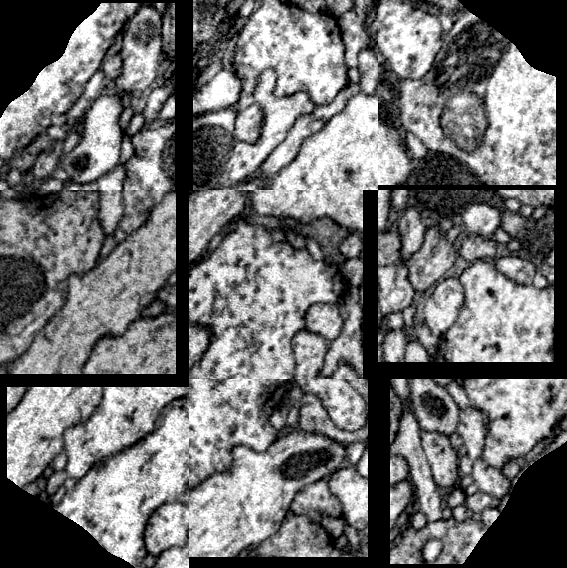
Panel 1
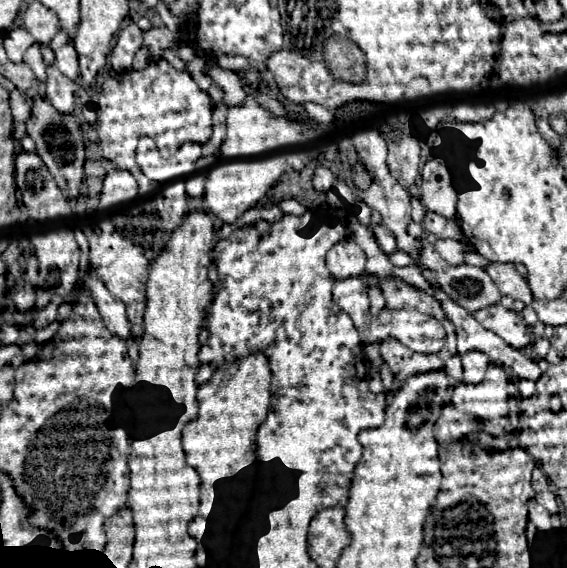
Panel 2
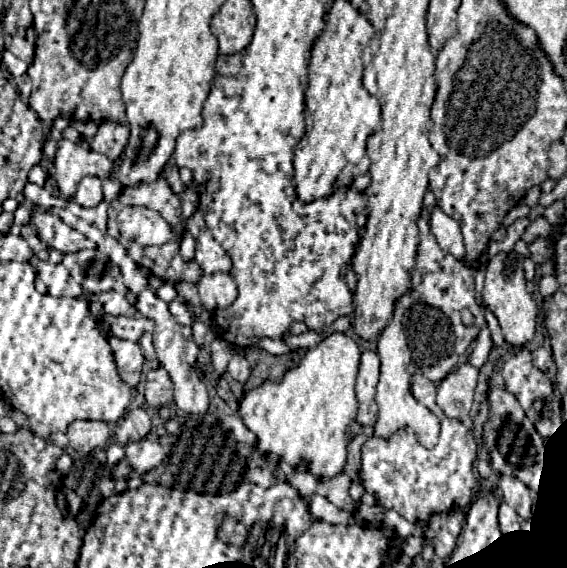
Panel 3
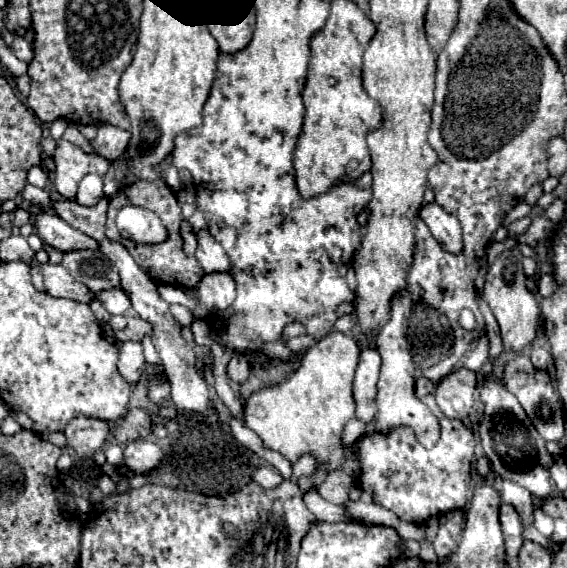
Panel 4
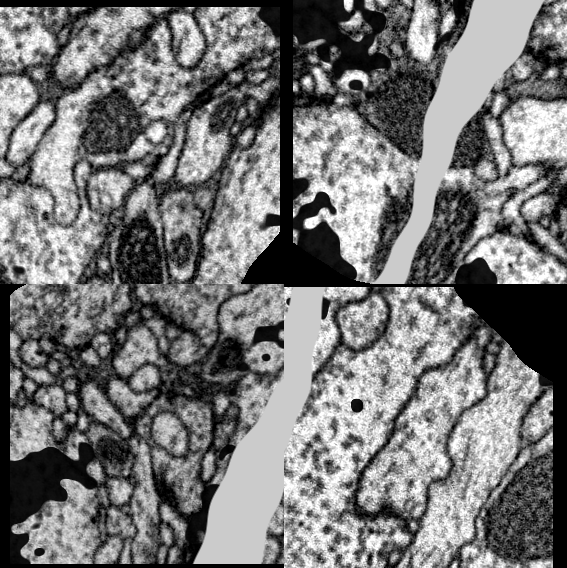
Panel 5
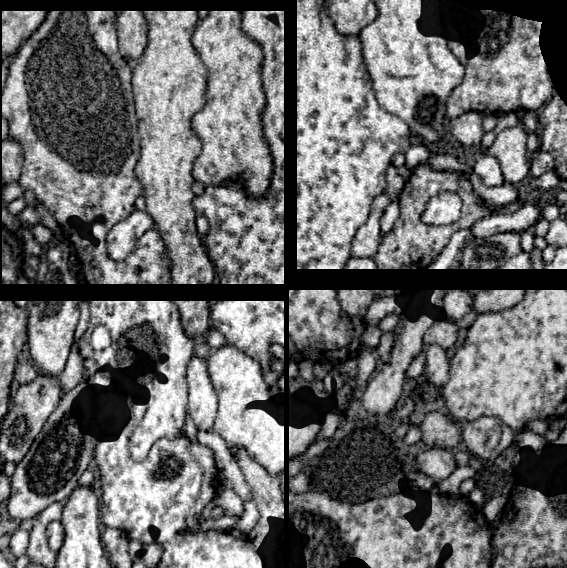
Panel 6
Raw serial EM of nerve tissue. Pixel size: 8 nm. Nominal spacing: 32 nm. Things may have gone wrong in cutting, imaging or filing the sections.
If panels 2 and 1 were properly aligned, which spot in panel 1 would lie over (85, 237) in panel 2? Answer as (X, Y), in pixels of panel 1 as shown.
(130, 151)

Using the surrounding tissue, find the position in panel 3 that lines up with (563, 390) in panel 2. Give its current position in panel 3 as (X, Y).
(0, 172)

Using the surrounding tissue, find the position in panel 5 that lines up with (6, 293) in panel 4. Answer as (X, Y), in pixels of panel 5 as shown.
(26, 433)

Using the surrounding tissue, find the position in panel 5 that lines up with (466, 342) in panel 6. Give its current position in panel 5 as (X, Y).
(96, 520)

